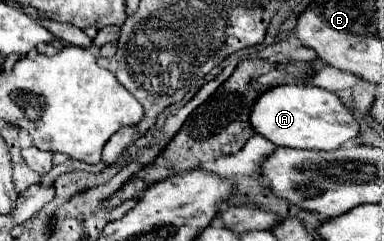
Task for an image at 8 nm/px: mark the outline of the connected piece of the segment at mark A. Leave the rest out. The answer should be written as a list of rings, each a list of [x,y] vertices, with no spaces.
[[[279,85],[259,95],[251,109],[251,127],[277,147],[333,151],[359,135],[359,123],[331,91],[311,85]]]

